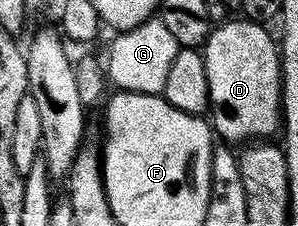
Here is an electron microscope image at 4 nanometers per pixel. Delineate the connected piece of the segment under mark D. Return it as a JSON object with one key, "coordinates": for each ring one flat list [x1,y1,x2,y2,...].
{"coordinates":[[227,19,215,24,201,50,210,92,208,117,213,132,226,143,246,143,251,139,269,138,269,133,279,128,282,111,279,46,275,38,274,41,270,38,266,30,269,28,265,24,237,20]]}

